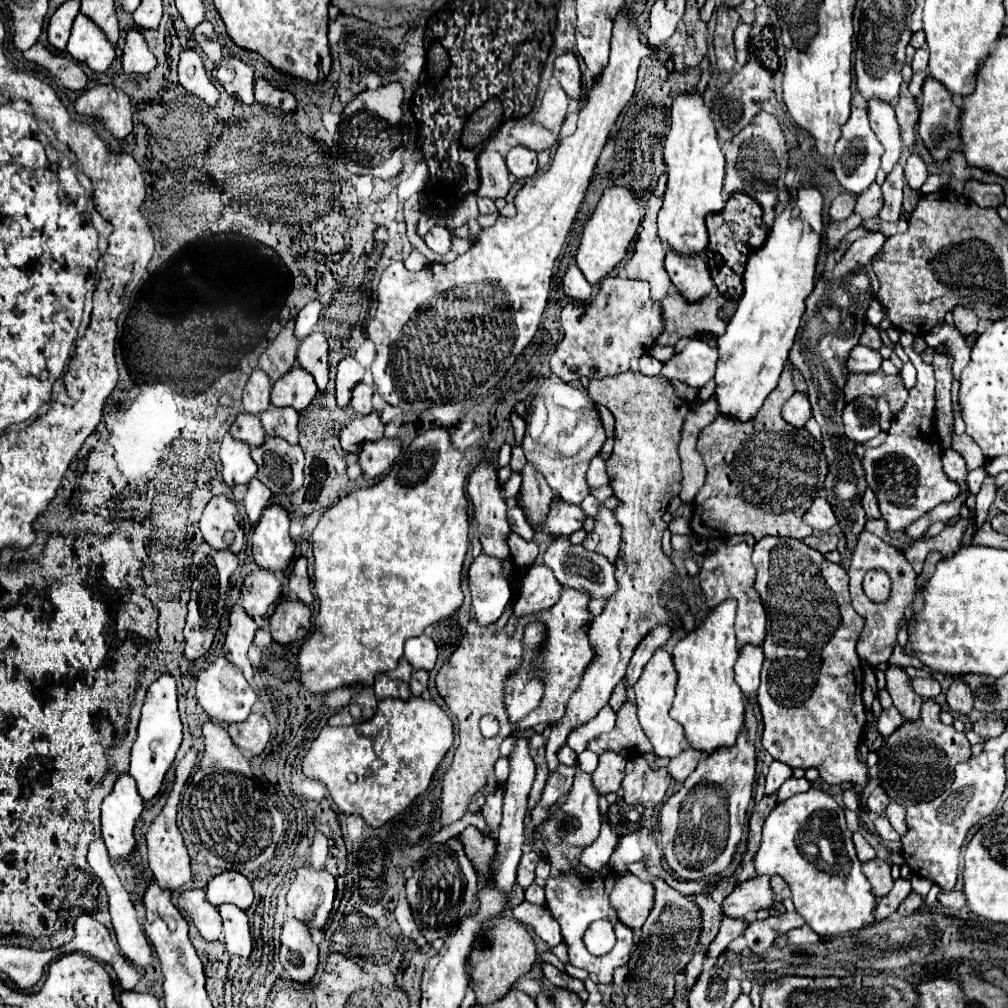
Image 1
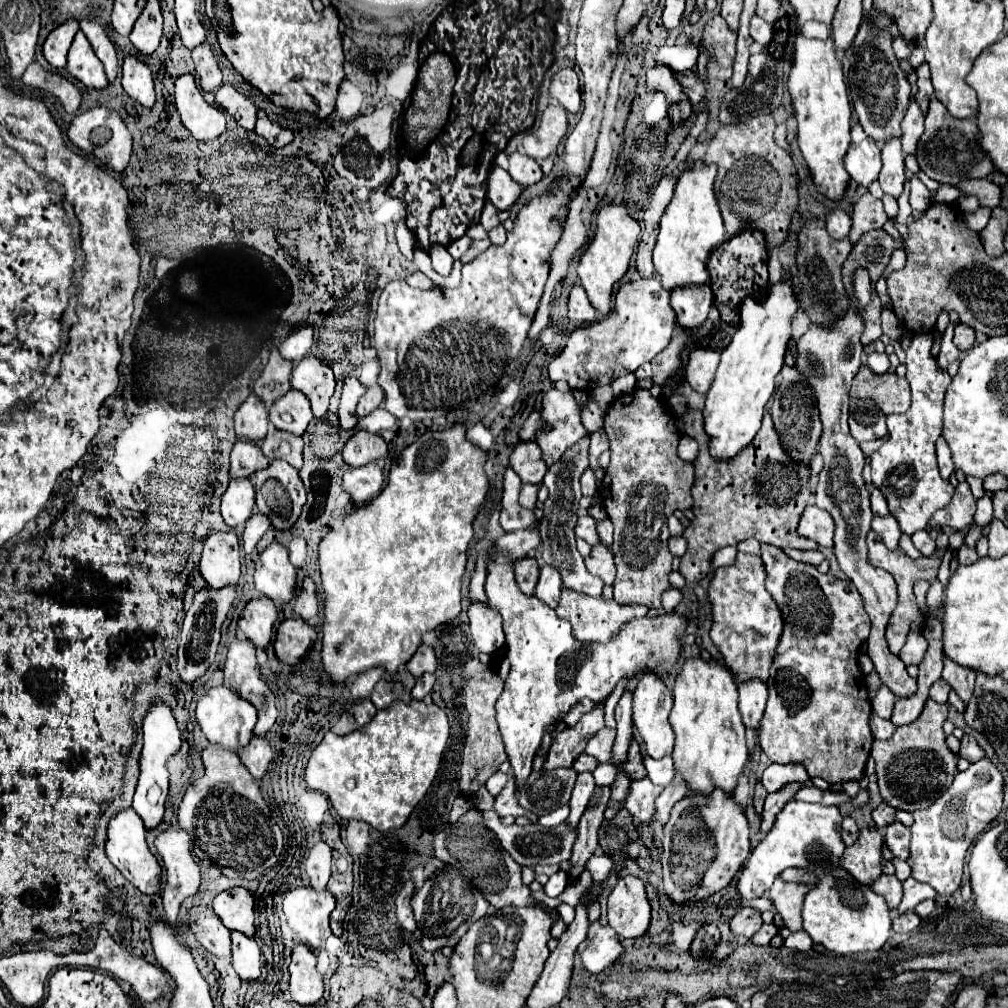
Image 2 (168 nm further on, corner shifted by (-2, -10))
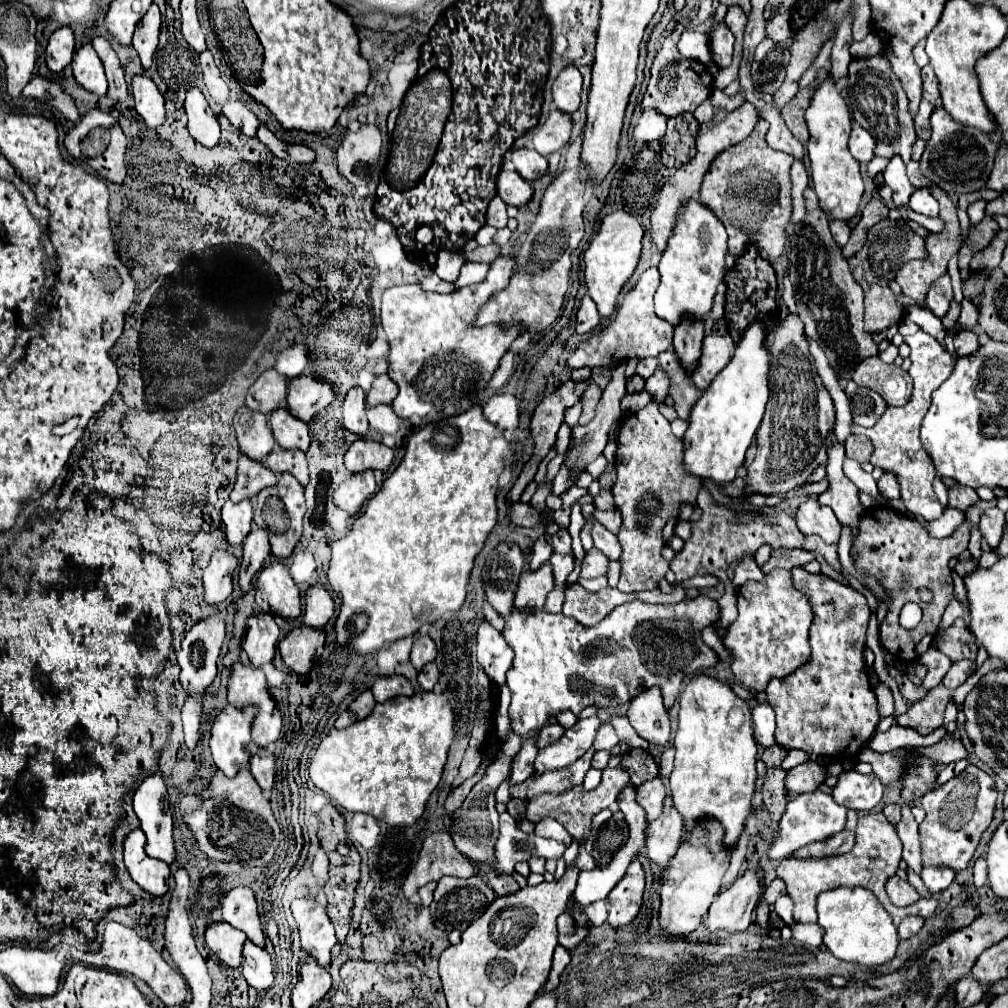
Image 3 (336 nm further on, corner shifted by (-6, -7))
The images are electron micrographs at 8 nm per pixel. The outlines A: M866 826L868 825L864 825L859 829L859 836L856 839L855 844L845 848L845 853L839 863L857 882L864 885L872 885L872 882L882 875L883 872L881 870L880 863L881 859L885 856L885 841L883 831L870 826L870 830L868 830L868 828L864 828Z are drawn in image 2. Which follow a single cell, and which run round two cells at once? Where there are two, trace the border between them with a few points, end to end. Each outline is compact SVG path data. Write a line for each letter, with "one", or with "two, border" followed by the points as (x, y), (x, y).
A: one

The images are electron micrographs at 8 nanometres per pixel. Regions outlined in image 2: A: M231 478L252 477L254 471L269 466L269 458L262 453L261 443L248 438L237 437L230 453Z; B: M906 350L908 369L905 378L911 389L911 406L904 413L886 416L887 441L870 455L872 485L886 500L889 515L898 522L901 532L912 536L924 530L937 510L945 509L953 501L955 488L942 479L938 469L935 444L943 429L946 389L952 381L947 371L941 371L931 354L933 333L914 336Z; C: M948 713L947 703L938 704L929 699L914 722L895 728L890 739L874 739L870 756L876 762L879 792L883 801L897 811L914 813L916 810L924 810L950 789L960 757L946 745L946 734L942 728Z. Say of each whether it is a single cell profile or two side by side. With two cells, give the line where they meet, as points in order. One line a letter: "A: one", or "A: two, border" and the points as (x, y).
A: one
B: one
C: one

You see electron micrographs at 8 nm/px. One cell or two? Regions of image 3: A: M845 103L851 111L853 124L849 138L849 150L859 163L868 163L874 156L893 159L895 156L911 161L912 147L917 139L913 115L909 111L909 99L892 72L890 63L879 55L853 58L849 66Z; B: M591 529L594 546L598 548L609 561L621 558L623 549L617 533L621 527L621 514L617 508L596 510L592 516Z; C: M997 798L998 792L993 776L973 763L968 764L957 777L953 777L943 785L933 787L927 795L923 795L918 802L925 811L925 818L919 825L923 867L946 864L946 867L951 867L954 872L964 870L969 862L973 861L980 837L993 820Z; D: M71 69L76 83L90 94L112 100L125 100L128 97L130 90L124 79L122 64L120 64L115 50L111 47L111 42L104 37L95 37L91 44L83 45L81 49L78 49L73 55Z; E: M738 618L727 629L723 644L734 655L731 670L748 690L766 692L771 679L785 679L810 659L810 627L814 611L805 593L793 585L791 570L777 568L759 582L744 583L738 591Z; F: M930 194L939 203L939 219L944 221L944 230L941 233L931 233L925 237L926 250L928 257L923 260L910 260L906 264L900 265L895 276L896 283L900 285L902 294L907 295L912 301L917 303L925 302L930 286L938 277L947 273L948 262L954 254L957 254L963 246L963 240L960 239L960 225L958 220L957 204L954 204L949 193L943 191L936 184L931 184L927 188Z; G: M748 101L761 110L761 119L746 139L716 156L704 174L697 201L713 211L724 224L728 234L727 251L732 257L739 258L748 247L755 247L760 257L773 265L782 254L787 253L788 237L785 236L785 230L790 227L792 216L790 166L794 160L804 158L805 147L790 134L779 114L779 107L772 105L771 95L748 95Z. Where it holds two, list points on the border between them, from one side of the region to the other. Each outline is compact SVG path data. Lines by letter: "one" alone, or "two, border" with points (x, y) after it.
A: two, border (853, 122), (865, 128), (873, 137), (875, 141), (874, 155)
B: two, border (592, 520), (597, 520), (616, 534)
C: one
D: two, border (91, 44), (106, 77), (105, 96)
E: one
F: one
G: two, border (761, 118), (768, 124), (765, 140), (775, 149), (787, 152), (794, 159)

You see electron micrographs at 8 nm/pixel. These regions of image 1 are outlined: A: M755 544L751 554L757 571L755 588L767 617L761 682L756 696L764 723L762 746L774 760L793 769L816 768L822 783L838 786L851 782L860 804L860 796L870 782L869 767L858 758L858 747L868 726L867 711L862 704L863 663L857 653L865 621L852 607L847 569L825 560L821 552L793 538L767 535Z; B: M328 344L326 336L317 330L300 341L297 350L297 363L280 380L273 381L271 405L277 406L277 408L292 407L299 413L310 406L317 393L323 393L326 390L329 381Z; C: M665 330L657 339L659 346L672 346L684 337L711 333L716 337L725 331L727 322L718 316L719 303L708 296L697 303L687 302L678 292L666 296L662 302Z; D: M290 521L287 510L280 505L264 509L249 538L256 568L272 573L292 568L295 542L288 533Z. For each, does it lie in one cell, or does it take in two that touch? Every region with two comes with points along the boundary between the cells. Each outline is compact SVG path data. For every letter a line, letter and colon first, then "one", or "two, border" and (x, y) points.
A: one
B: two, border (297, 362), (315, 381), (318, 392)
C: one
D: one

